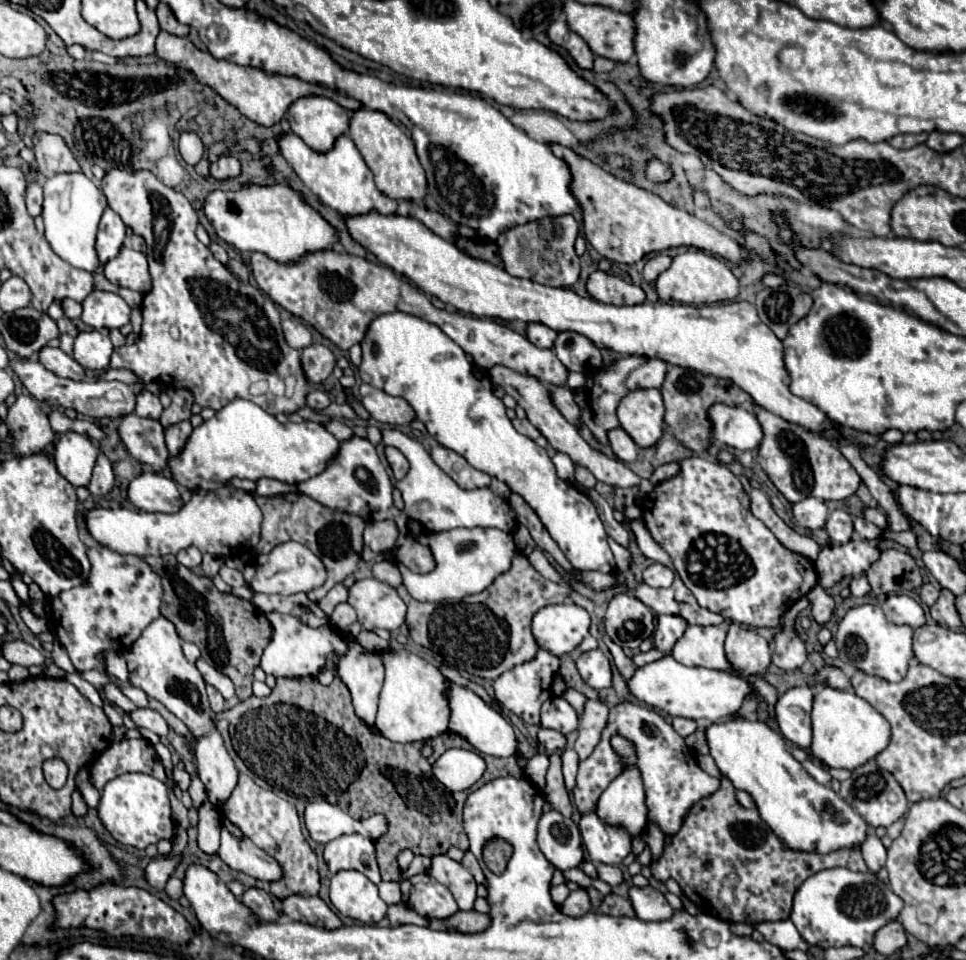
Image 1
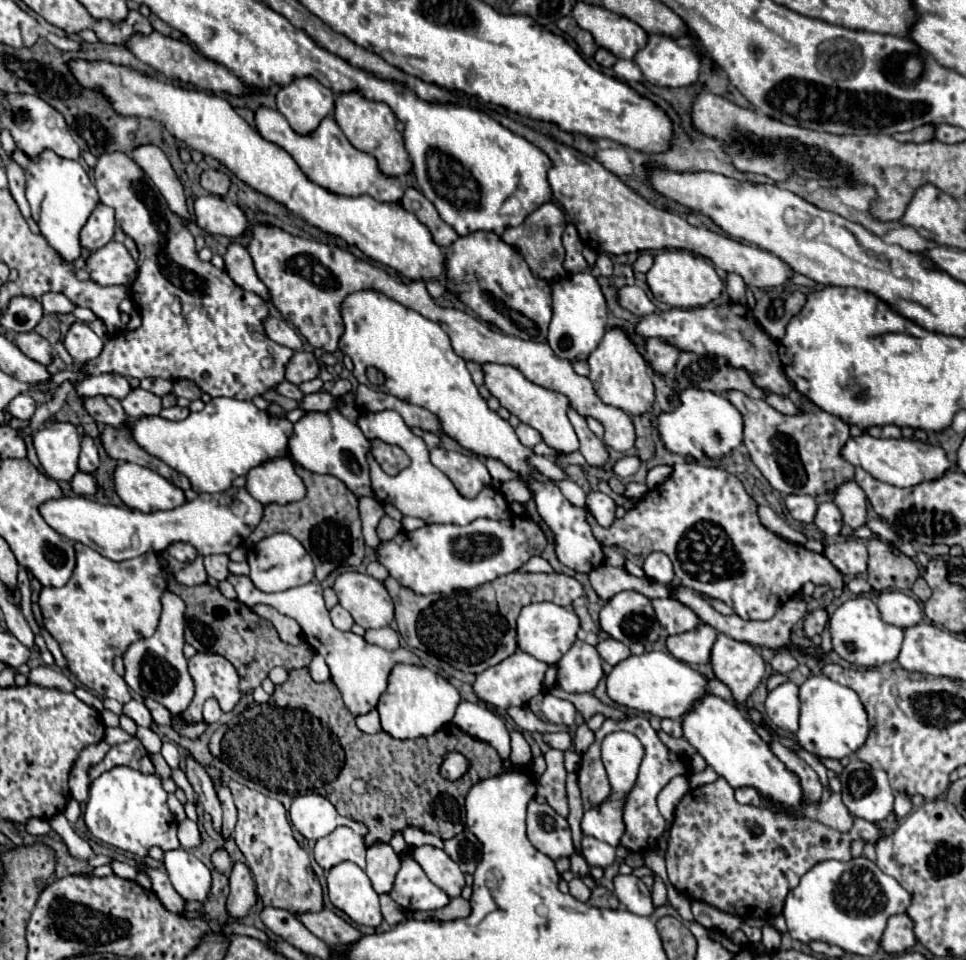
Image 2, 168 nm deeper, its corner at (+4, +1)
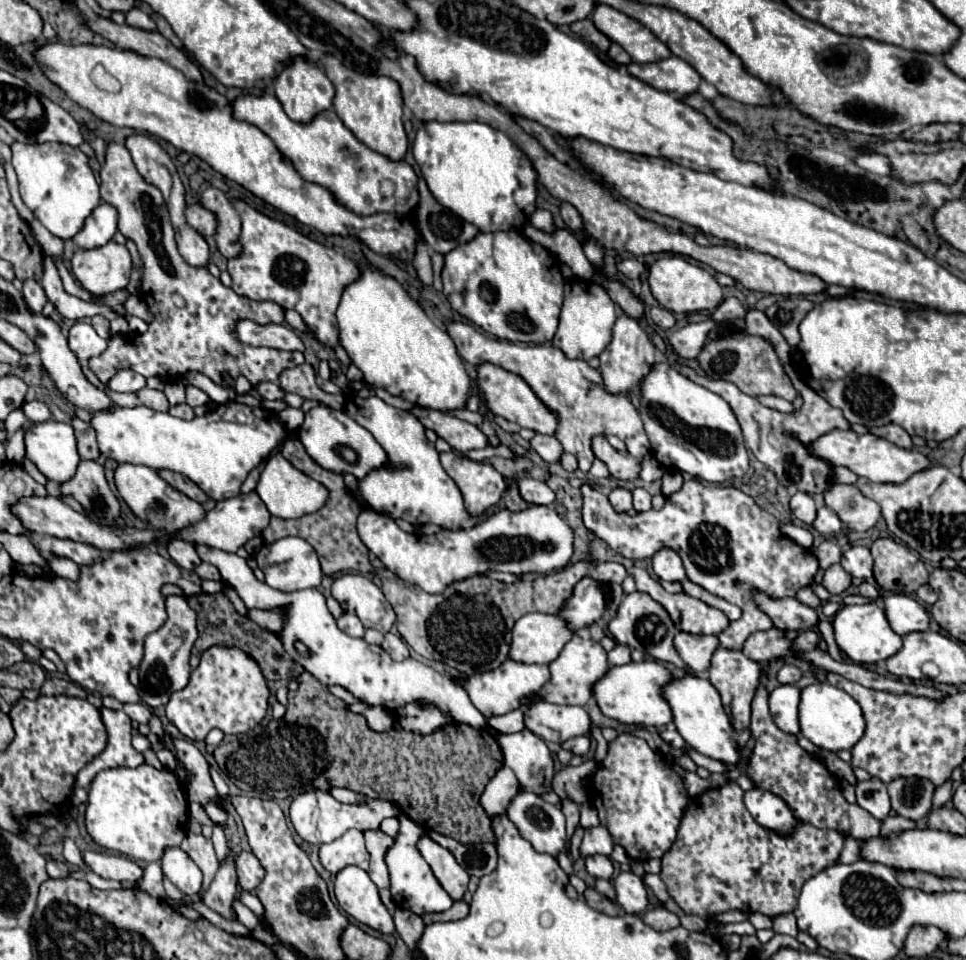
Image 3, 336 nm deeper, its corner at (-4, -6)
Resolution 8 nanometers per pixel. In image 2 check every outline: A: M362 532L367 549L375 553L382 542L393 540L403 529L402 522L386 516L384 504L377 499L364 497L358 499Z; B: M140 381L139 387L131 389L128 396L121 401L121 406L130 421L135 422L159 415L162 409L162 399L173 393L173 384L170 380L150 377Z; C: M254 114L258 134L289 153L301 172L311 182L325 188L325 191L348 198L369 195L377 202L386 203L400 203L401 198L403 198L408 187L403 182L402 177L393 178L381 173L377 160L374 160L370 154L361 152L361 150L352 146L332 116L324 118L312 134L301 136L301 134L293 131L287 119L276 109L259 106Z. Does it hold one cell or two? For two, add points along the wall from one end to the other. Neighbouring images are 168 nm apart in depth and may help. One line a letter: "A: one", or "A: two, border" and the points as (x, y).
A: two, border (384, 515), (375, 526), (376, 535), (382, 541)
B: two, border (139, 387), (151, 391), (162, 398)
C: one

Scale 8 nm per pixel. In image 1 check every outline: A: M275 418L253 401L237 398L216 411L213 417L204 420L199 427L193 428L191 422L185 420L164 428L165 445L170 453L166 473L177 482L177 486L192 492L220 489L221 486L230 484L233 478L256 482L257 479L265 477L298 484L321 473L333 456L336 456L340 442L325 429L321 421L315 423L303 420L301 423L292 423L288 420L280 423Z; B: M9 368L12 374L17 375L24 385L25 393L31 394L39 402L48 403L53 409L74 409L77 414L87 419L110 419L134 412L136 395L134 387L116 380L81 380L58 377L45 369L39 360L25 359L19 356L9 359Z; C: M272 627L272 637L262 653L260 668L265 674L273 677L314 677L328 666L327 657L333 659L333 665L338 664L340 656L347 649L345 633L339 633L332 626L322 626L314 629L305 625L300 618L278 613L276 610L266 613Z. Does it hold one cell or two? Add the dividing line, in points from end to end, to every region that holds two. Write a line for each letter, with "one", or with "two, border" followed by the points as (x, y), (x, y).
A: two, border (193, 428), (180, 447), (180, 451), (170, 456)
B: one
C: one

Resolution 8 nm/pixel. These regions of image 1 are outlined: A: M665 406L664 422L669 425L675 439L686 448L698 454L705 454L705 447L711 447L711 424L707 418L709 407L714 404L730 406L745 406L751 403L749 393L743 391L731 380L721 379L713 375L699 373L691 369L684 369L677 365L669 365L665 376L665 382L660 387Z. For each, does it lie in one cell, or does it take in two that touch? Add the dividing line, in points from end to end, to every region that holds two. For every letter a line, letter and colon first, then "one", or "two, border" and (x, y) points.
A: one

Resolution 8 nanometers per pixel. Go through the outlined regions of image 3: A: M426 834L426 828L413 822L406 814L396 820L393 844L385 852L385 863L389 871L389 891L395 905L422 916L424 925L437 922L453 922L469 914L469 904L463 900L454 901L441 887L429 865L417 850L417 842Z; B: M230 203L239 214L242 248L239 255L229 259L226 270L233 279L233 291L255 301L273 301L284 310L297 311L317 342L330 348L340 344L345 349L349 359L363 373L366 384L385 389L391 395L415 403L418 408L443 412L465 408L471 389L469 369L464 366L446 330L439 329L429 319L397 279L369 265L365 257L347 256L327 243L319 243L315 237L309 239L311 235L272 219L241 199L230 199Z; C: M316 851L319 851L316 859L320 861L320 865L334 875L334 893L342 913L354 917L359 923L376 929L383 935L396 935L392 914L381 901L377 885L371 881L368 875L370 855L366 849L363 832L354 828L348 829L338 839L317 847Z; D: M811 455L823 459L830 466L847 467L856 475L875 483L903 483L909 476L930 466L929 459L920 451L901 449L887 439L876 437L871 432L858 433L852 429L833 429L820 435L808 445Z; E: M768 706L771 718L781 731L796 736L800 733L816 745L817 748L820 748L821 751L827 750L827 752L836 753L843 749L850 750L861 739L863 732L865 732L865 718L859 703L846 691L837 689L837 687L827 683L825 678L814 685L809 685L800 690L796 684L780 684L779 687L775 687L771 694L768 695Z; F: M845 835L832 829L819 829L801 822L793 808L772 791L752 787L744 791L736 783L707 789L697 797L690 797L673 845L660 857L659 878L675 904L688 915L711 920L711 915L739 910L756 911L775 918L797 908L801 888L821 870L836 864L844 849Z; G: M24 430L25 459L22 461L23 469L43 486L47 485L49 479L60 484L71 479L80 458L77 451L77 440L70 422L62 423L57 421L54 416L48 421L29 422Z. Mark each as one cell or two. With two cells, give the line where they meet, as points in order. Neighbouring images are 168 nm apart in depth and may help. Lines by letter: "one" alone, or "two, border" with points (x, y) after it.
A: two, border (454, 901), (445, 910), (425, 912), (421, 915)
B: two, border (355, 258), (358, 275), (342, 291), (335, 311), (339, 343)
C: two, border (367, 871), (354, 864), (348, 864), (334, 876)
D: one
E: two, border (800, 689), (797, 715), (800, 732)
F: two, border (744, 792), (744, 807), (762, 826), (781, 835), (789, 835), (802, 824)
G: two, border (25, 458), (28, 458), (47, 480)

